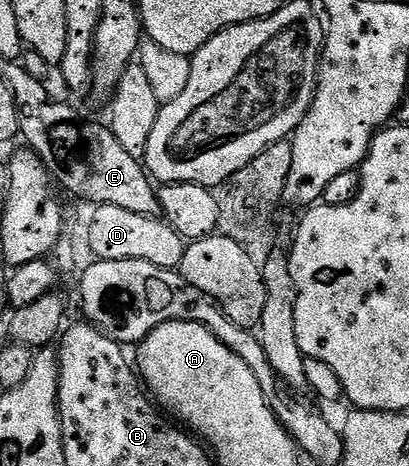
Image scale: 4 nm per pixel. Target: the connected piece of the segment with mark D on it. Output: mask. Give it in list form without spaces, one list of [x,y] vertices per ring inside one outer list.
[[[100,206],[93,211],[90,227],[86,230],[86,242],[94,253],[95,259],[108,260],[148,260],[156,264],[156,268],[178,270],[186,251],[187,239],[179,236],[161,217],[140,216],[136,212],[128,212],[125,208]]]

